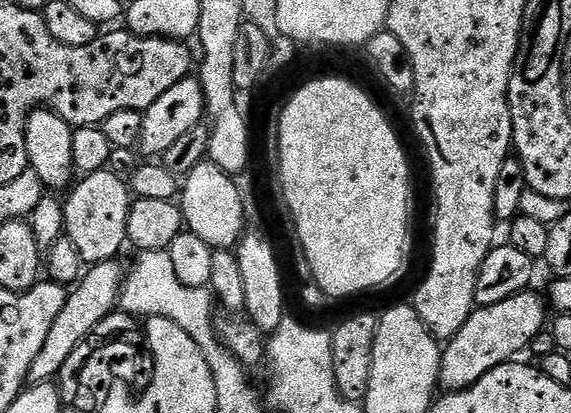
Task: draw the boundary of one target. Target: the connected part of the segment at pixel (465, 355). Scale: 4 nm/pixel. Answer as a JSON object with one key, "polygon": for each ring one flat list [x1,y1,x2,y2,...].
{"polygon":[[529,289,514,297,506,297,506,301,498,301,498,305,486,305,473,310,466,325,458,329,453,339,447,340,440,356,439,386,445,392,465,391,470,385,474,385,474,381,486,377,490,369,513,362,517,357,523,356,520,355,523,351,527,352,531,348,534,337,545,330,550,319,545,296,543,299,534,292,535,290]]}

